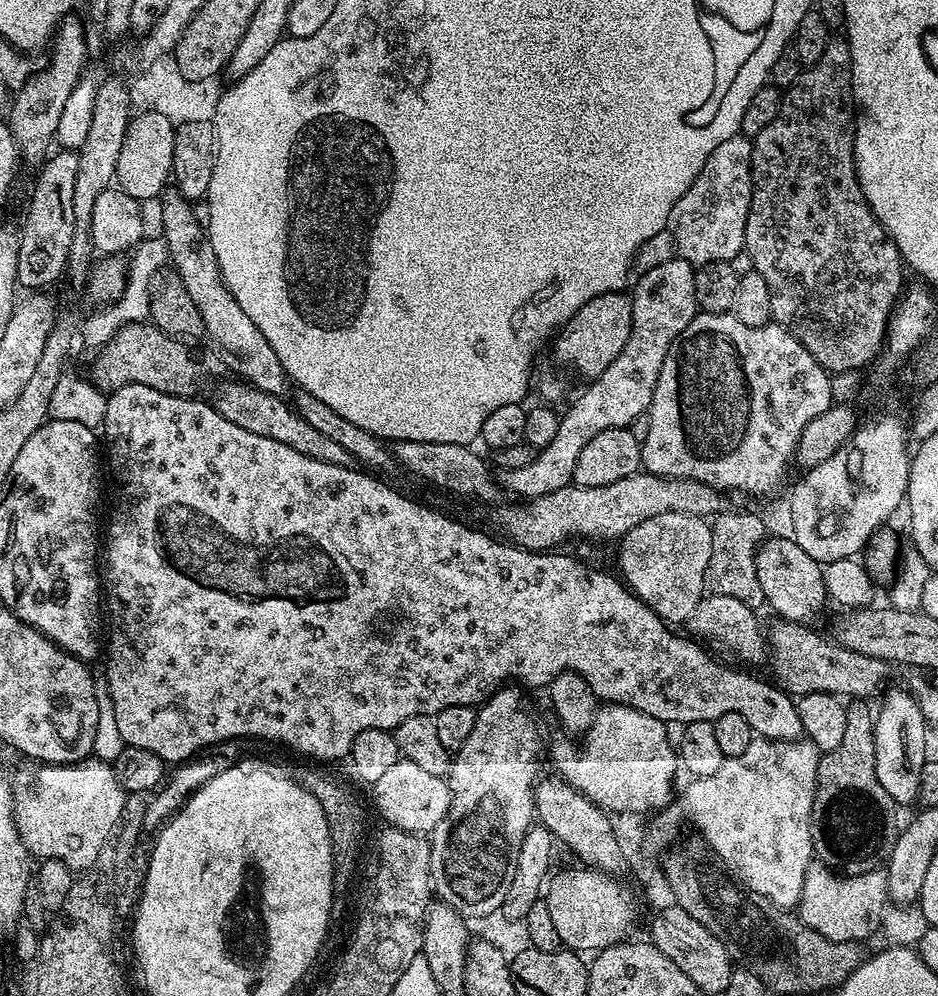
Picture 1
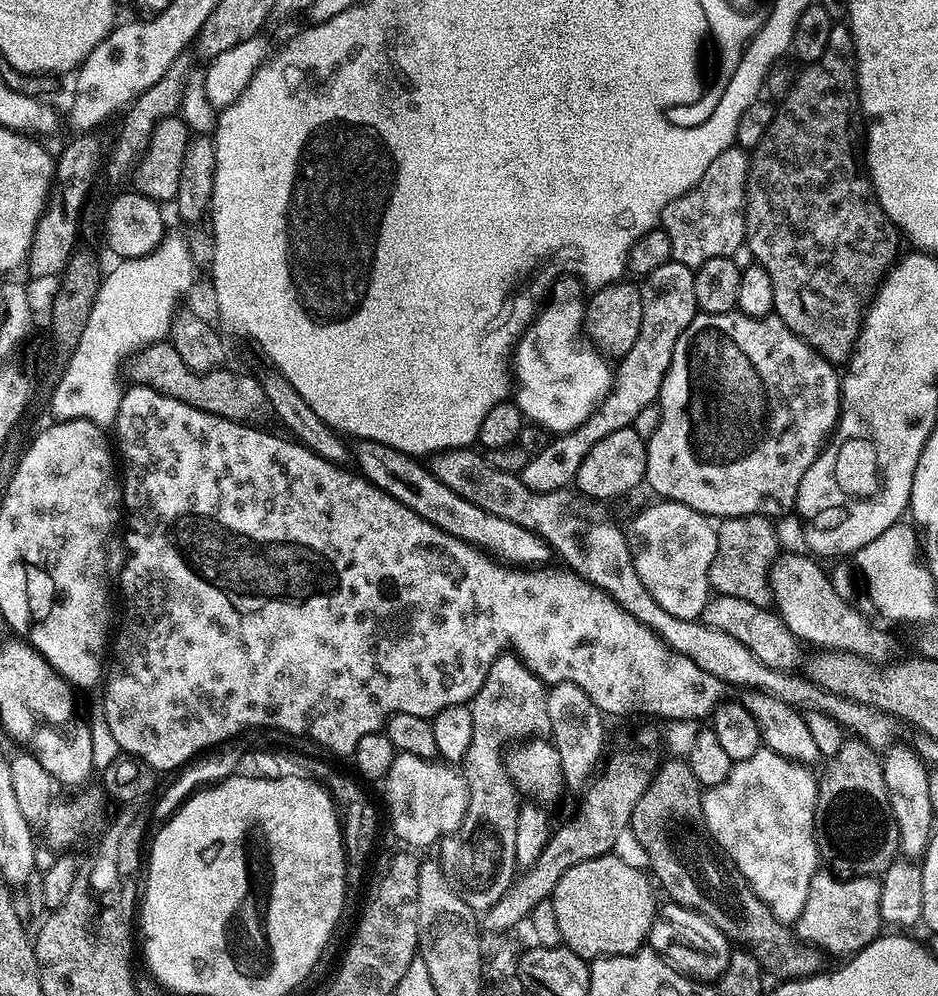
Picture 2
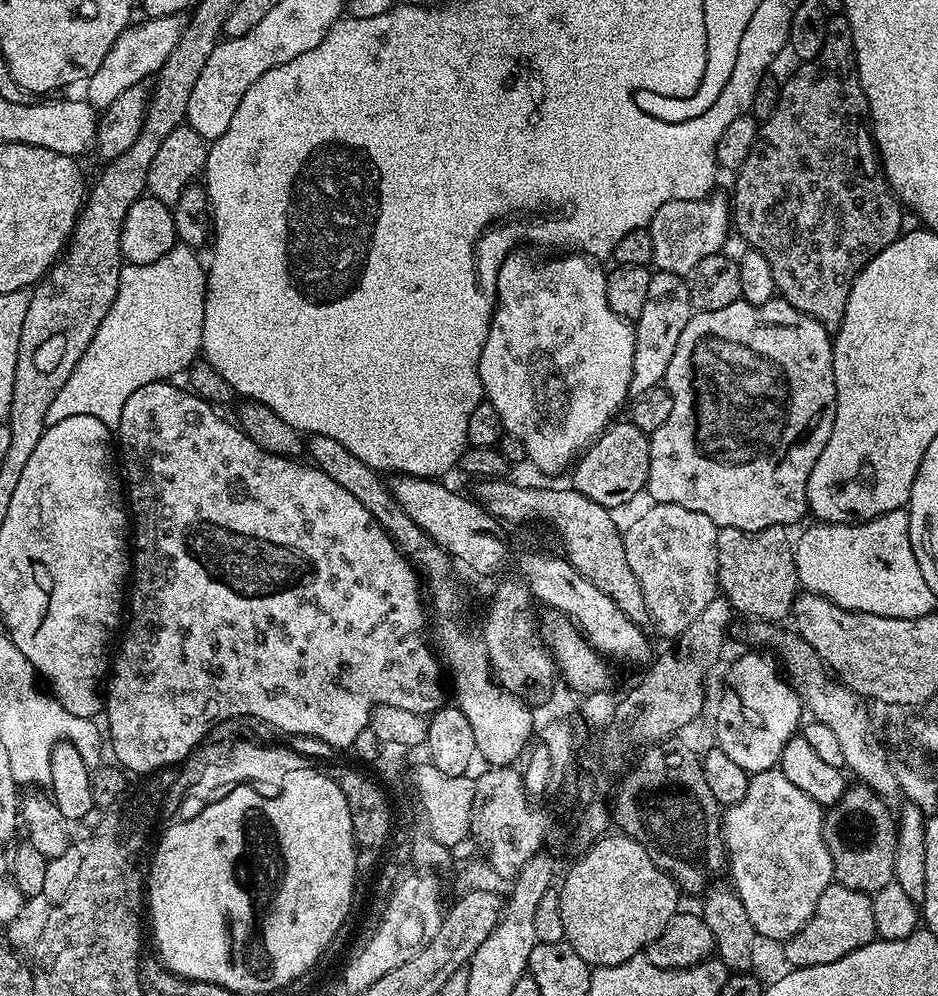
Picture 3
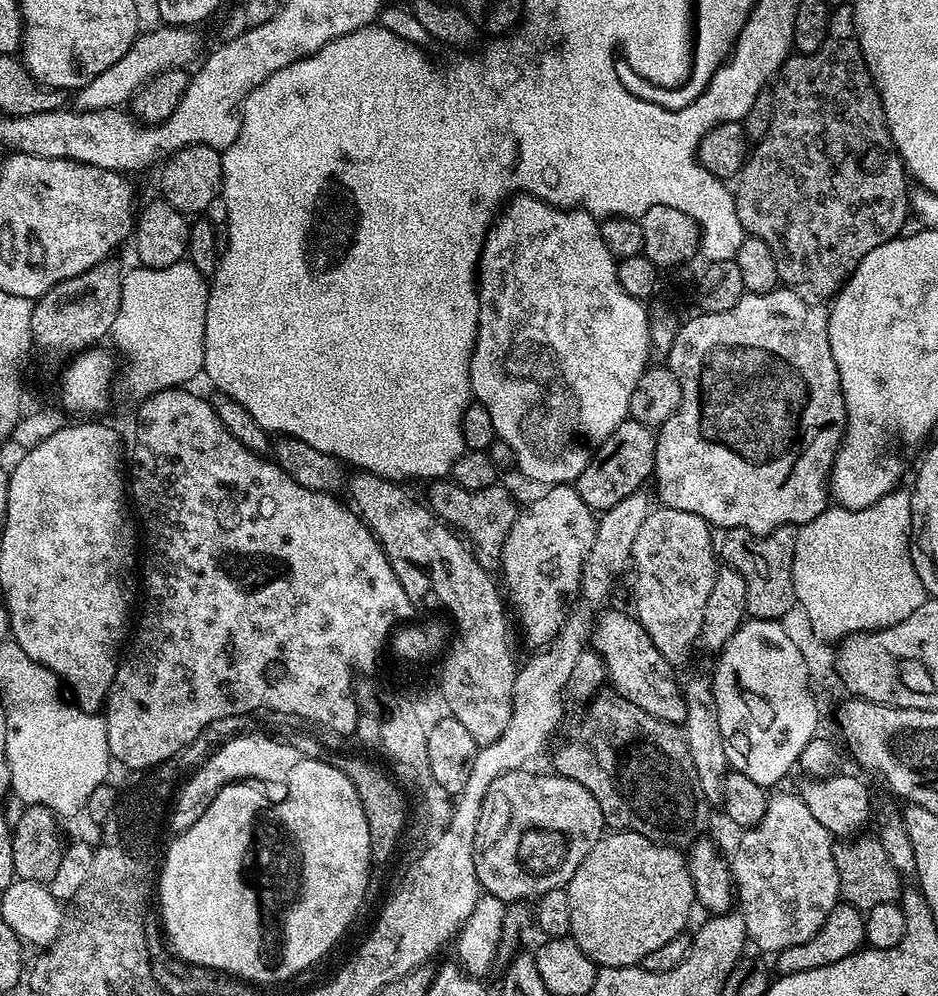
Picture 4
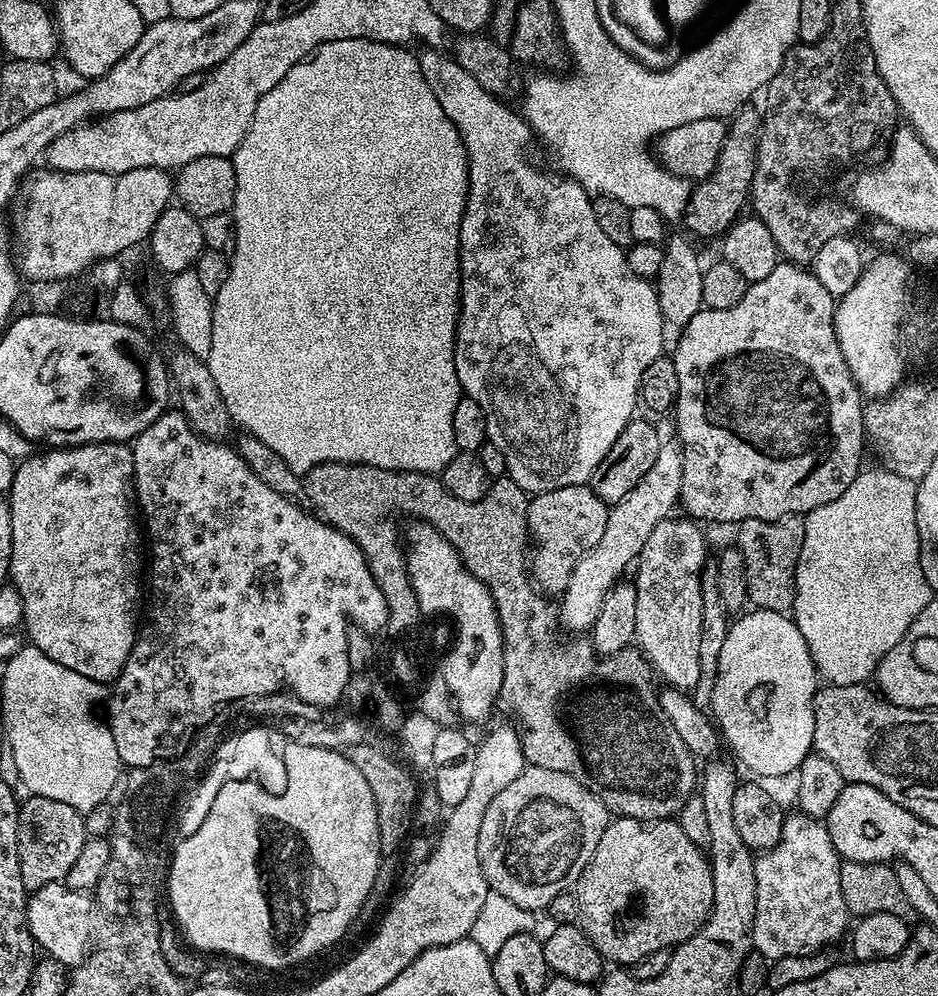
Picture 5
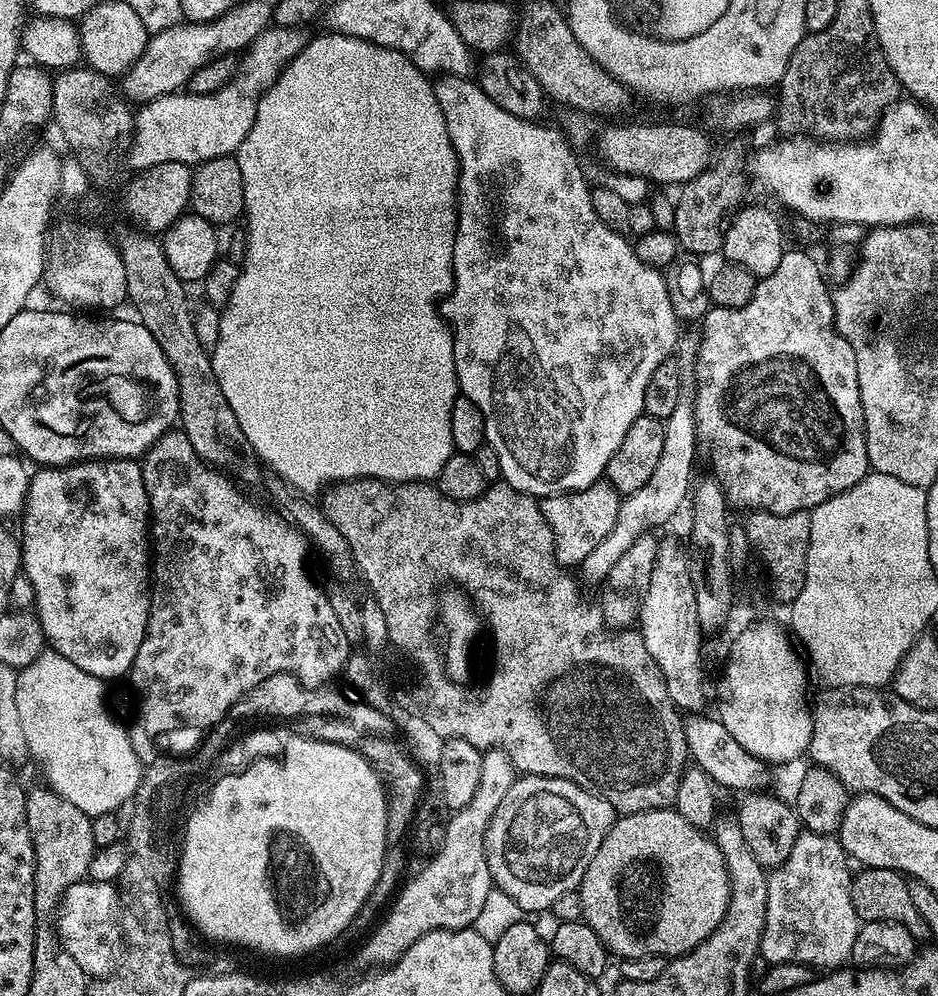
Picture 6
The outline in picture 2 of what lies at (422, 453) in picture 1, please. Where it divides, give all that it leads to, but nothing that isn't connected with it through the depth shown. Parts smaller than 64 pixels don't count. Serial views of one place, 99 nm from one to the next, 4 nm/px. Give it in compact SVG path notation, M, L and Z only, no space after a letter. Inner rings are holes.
M471 447L451 448L445 452L437 452L431 457L430 467L434 478L442 482L442 486L450 486L458 498L466 498L466 502L474 502L474 506L482 506L490 514L498 514L498 518L506 518L506 522L514 522L514 526L522 526L545 540L557 557L565 560L567 567L577 576L588 581L594 588L601 588L611 596L613 602L624 612L630 613L638 622L645 624L652 633L667 644L672 651L690 658L694 666L698 666L706 674L714 674L721 685L741 684L747 690L765 692L778 702L786 702L786 706L796 708L800 712L817 712L826 714L826 718L834 718L855 739L877 750L888 750L897 742L896 717L888 712L878 710L874 706L866 706L862 702L848 700L833 692L819 688L807 675L795 671L779 672L754 658L738 638L726 634L726 630L718 630L714 626L700 620L683 620L674 618L674 614L666 614L658 602L642 586L642 578L638 578L638 570L634 570L634 562L630 554L628 537L625 529L620 528L603 512L597 501L589 500L580 495L579 491L563 488L553 492L530 490L523 484L515 472L494 470L490 462L479 451Z

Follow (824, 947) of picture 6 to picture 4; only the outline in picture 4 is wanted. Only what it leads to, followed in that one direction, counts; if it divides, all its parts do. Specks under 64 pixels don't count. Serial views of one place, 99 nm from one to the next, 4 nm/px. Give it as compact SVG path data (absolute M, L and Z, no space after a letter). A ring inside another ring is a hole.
M792 791L773 795L766 806L766 814L762 814L762 822L753 828L743 829L739 835L740 845L736 853L731 853L730 863L732 879L738 885L738 904L746 922L748 940L756 943L761 953L769 954L810 942L810 938L822 930L822 922L826 922L830 910L834 910L841 899L838 870L832 853L832 833L822 826L822 822L818 822L818 818L814 818L814 814L810 814L810 806L806 806L806 802L802 802L802 798Z

